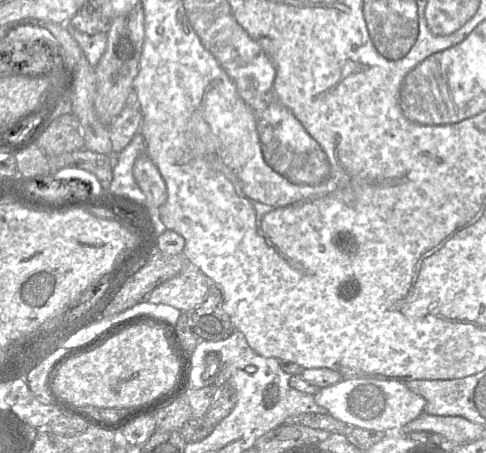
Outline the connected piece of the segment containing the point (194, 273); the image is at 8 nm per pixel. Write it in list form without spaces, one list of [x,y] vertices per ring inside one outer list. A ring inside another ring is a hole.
[[[187,266],[147,295],[147,302],[191,312],[204,302],[209,288],[210,279],[196,267]]]

